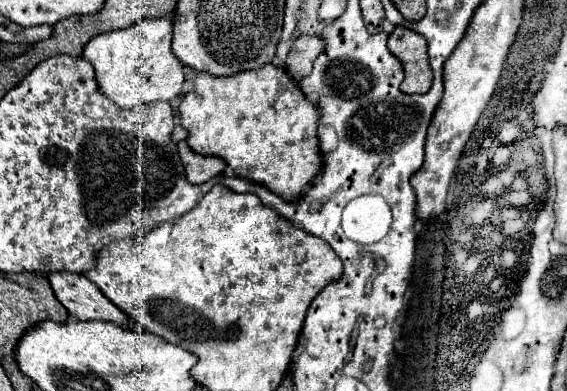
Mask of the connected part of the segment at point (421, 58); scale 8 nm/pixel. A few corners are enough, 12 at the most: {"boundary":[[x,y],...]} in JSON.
{"boundary":[[396,26],[388,48],[404,64],[402,92],[432,86],[428,42]]}

